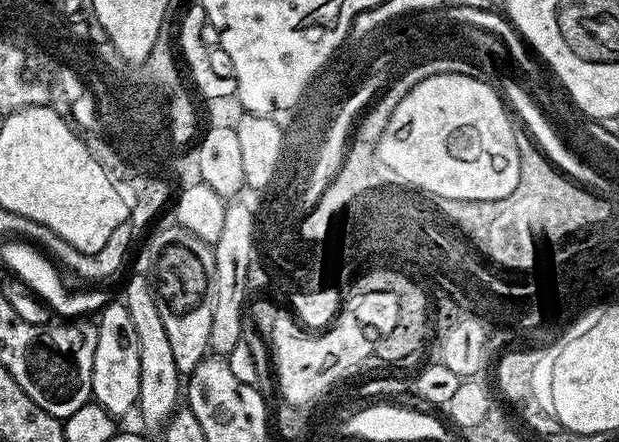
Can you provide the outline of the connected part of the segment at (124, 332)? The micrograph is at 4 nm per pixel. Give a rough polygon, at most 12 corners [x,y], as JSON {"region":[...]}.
{"region":[[130,310],[98,313],[92,400],[114,418],[140,398]]}

